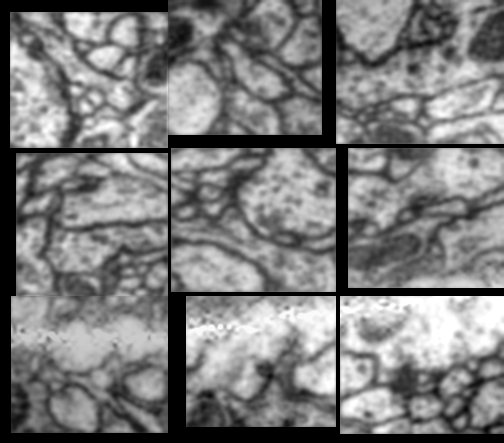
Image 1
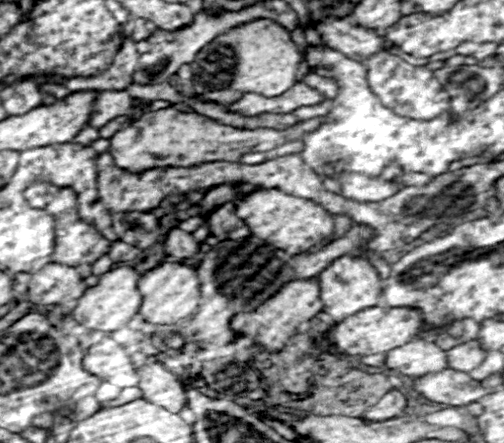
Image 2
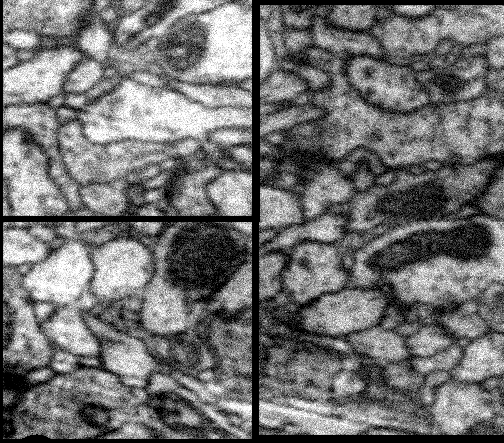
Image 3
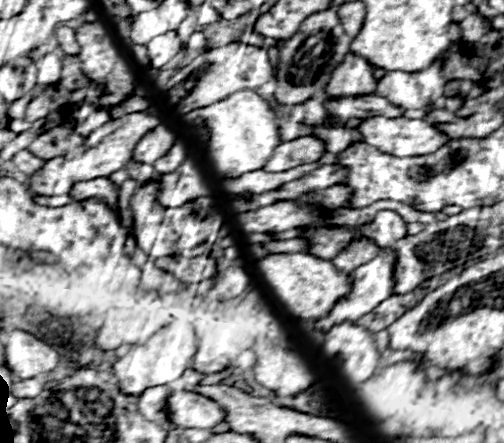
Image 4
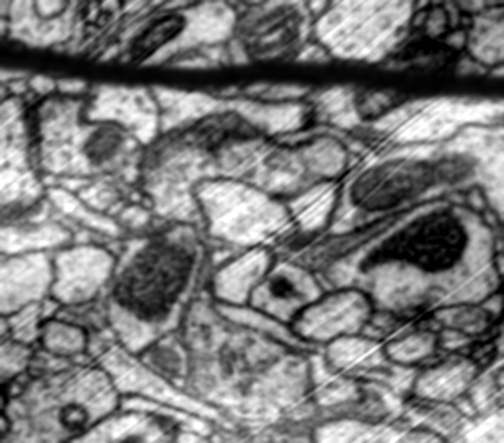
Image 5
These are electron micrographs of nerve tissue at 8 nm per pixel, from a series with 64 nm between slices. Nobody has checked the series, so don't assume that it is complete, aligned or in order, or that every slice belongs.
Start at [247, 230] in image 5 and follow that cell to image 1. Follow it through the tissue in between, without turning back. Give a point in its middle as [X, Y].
[225, 278]

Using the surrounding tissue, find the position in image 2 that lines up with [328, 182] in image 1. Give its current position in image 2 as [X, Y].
[391, 127]

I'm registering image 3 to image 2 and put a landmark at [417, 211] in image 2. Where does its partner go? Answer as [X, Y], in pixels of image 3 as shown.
[384, 210]

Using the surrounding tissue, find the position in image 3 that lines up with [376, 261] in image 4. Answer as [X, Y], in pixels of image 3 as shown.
[342, 207]

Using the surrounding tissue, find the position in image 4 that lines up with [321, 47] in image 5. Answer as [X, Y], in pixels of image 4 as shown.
[357, 64]

